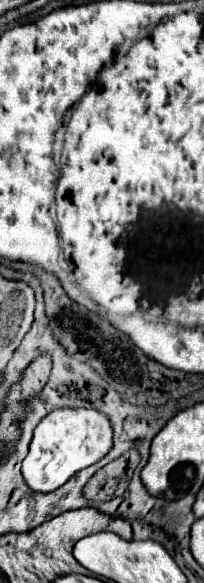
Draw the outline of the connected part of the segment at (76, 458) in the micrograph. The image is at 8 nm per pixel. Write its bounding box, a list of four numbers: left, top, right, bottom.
[21,408,113,494]

